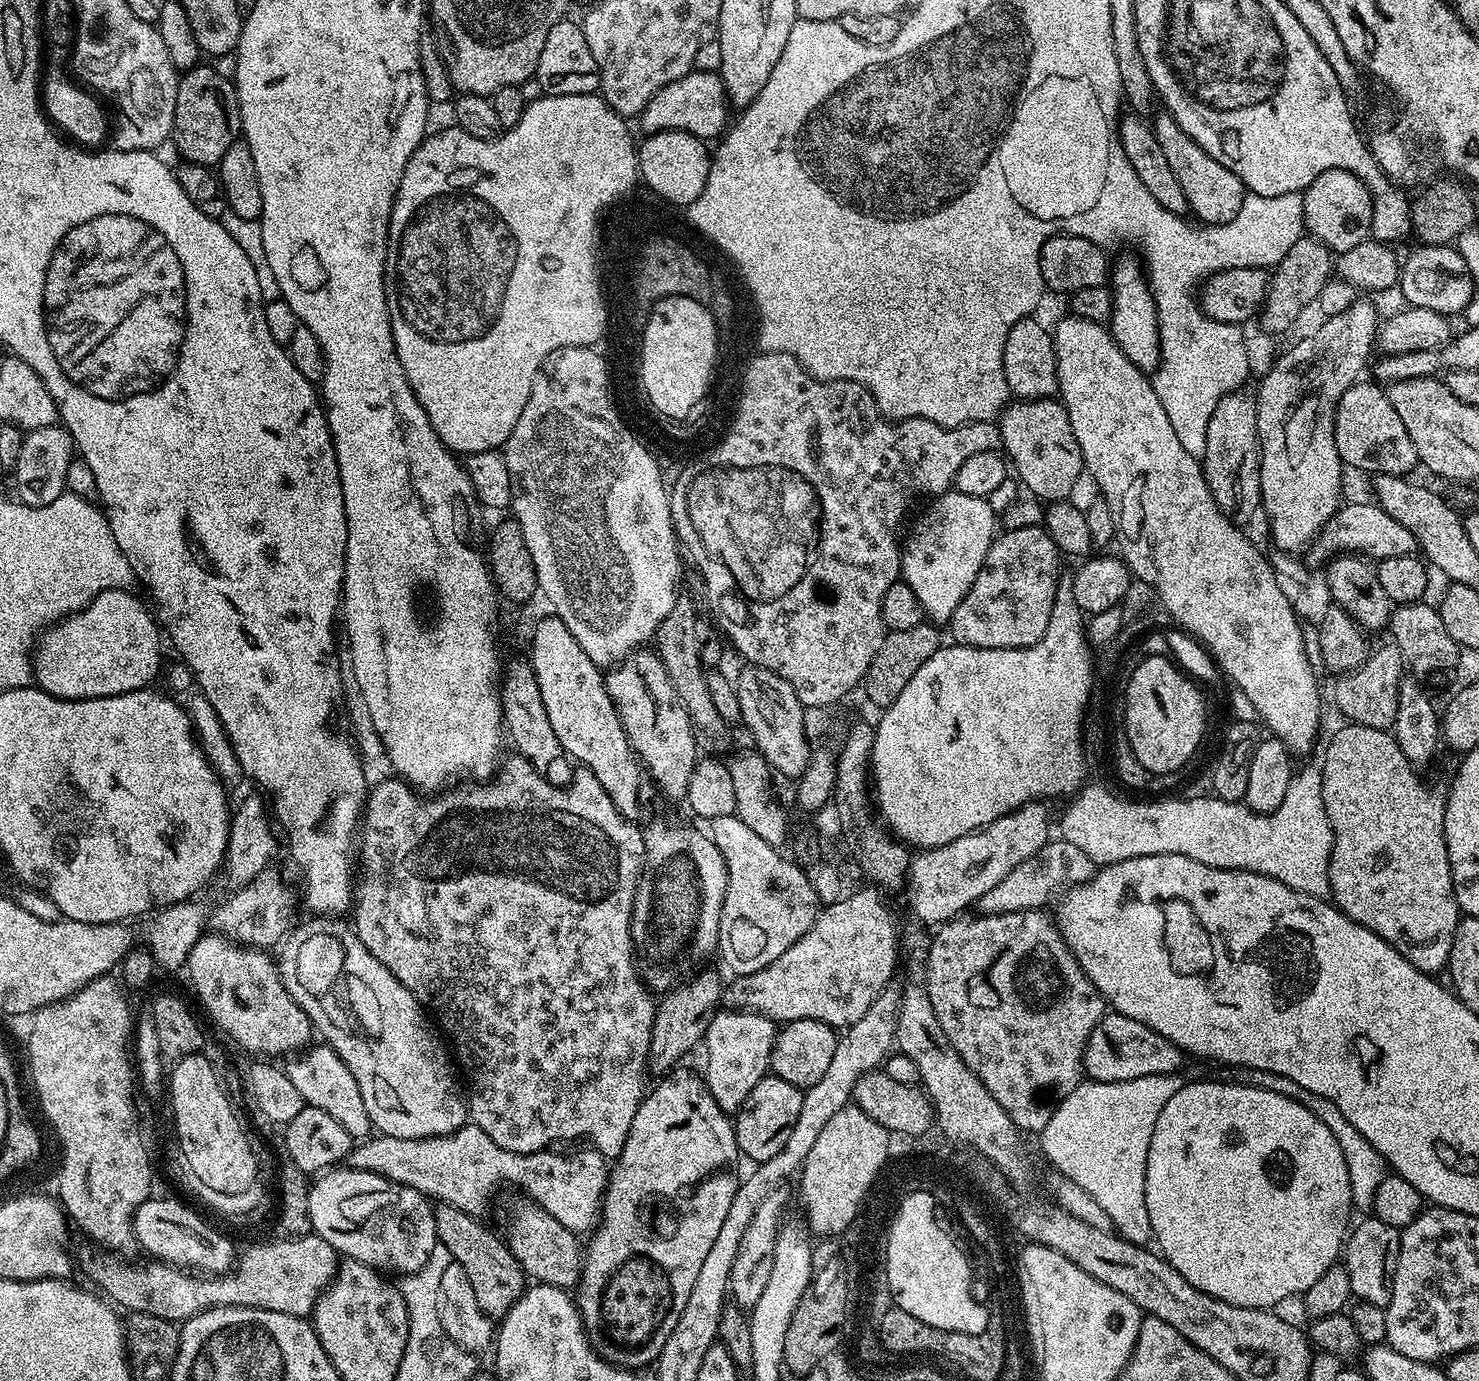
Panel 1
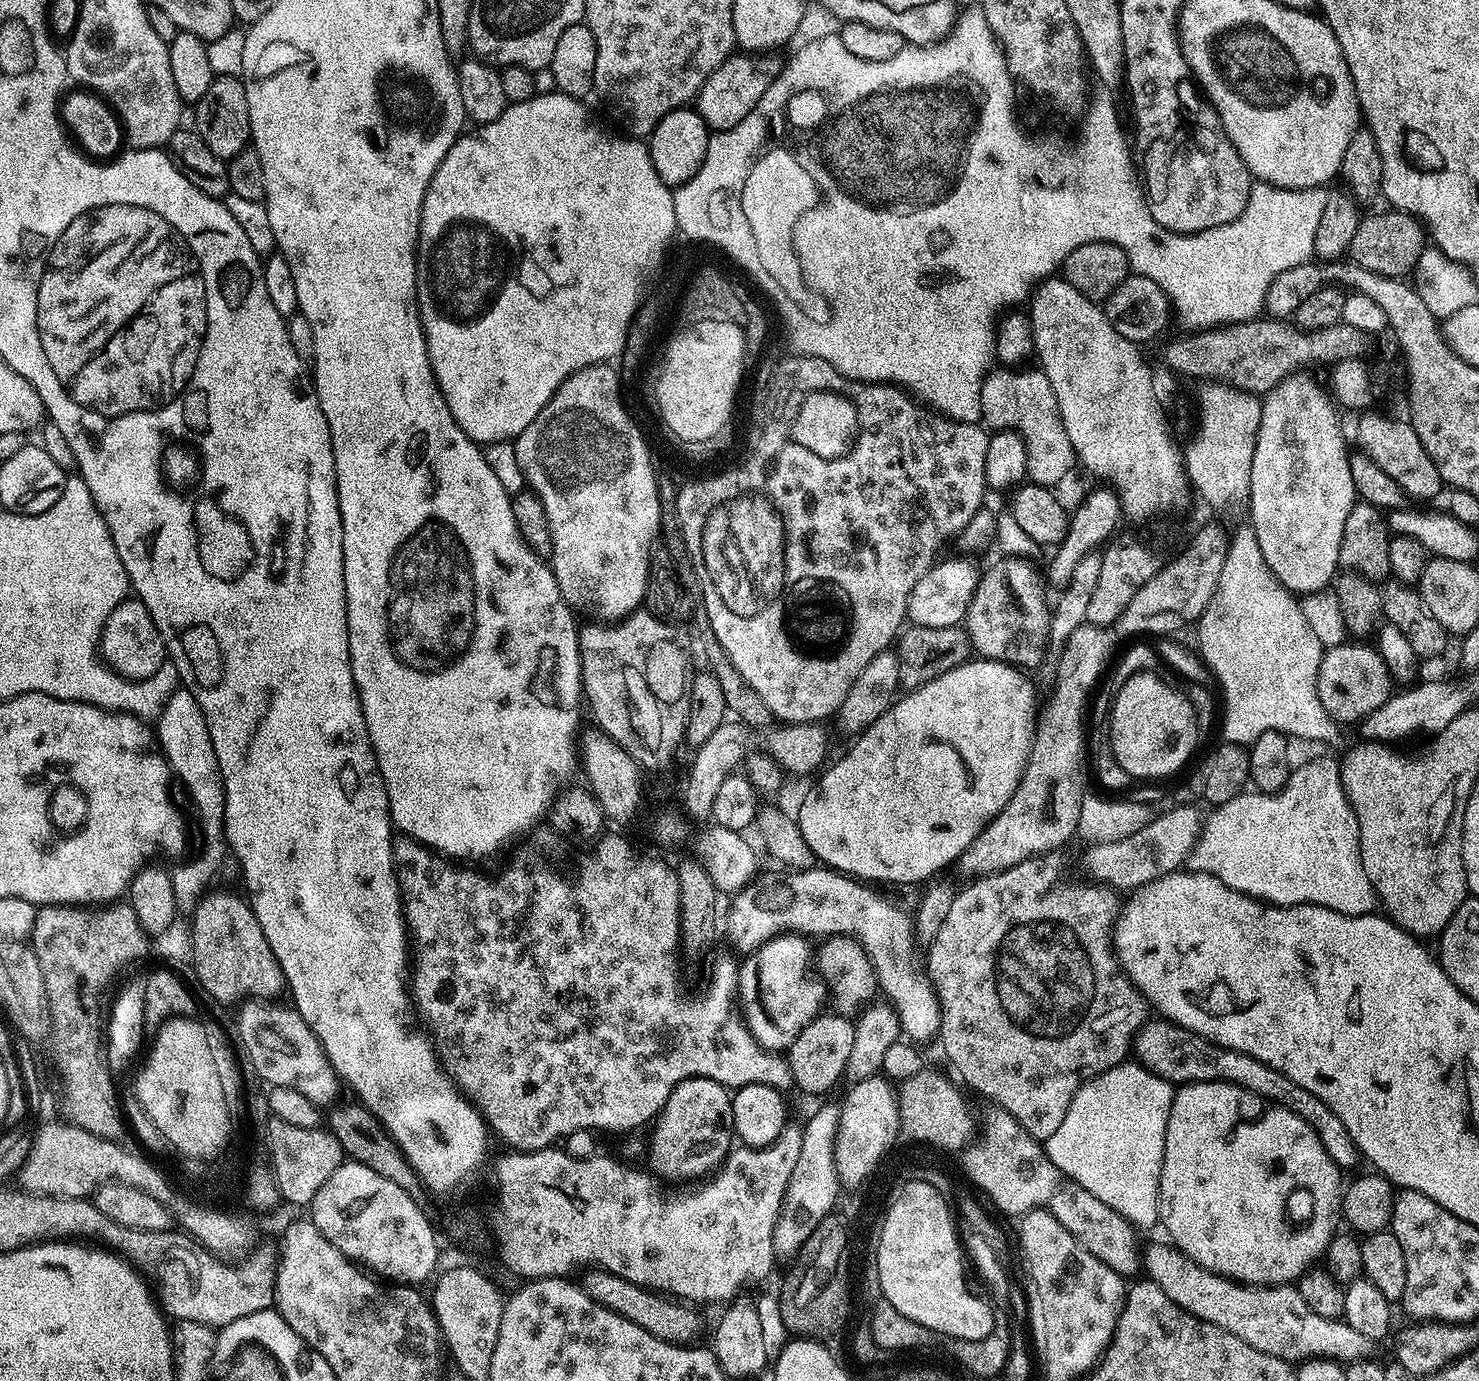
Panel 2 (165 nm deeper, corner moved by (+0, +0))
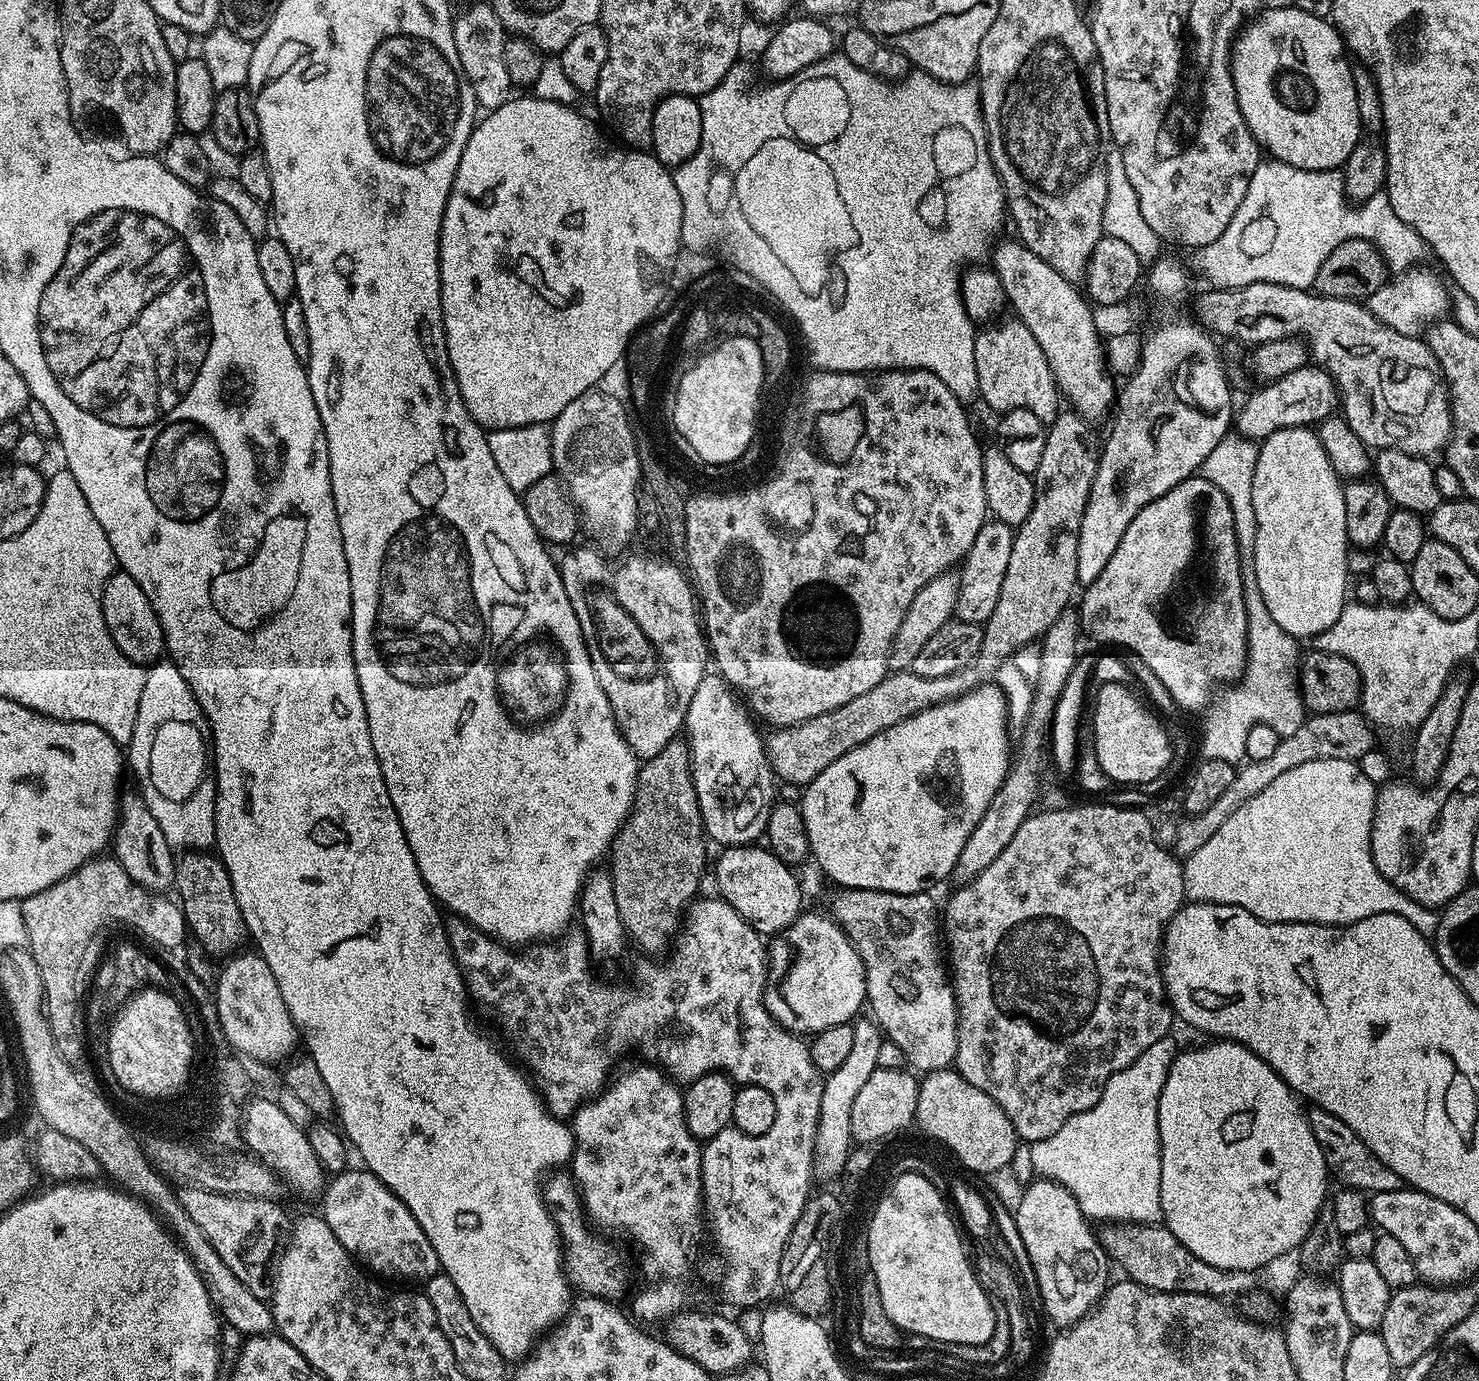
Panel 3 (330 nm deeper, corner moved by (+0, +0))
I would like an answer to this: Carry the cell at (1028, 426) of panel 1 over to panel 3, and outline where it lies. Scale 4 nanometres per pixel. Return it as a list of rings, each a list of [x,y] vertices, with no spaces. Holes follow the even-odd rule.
[[[1019,318],[1011,319],[1001,319],[977,331],[974,366],[980,387],[979,399],[984,399],[996,414],[1021,408],[1030,410],[1030,414],[1036,415],[1045,426],[1050,426],[1062,411],[1062,393],[1046,362],[1046,354],[1042,354],[1042,346],[1038,346],[1038,338],[1030,334],[1028,327]]]

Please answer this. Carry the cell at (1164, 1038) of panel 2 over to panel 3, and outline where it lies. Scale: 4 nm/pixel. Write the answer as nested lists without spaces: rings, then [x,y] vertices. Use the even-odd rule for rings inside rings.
[[[1315,1106],[1309,1107],[1306,1115],[1329,1173],[1335,1179],[1337,1176],[1345,1189],[1352,1189],[1359,1194],[1371,1194],[1405,1187],[1403,1178],[1394,1174],[1394,1170],[1390,1170],[1390,1166],[1386,1166],[1386,1162],[1382,1162],[1382,1158],[1378,1158],[1378,1154],[1374,1154],[1374,1150],[1370,1150],[1370,1146],[1366,1146],[1366,1142],[1362,1142],[1362,1138],[1358,1138],[1350,1126],[1346,1126],[1346,1122],[1342,1122],[1342,1118],[1334,1118],[1334,1114]]]

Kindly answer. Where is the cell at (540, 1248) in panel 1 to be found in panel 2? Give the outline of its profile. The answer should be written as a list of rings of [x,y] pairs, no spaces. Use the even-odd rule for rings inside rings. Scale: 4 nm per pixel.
[[[588,1270],[582,1279],[584,1293],[603,1308],[609,1308],[614,1314],[642,1326],[654,1338],[662,1338],[668,1344],[688,1346],[700,1332],[700,1316],[695,1307],[684,1302],[677,1302],[656,1290],[640,1288],[634,1282],[622,1278],[613,1272],[603,1270]]]

